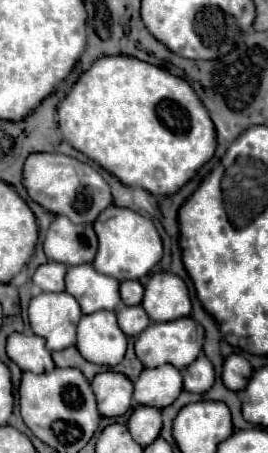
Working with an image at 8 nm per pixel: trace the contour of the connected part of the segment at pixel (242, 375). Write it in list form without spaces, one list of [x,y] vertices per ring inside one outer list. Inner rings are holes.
[[[230,354],[224,360],[224,370],[222,370],[222,382],[228,390],[240,392],[252,376],[252,366],[242,354]]]

